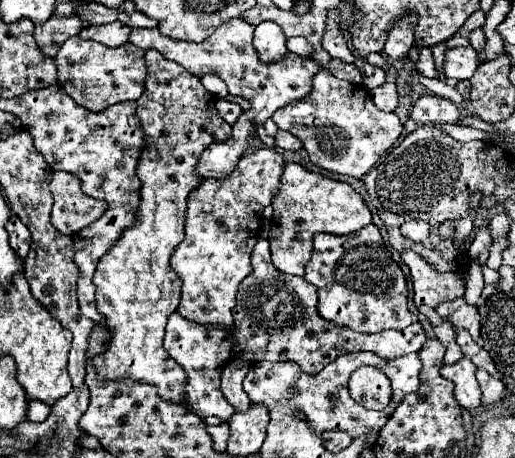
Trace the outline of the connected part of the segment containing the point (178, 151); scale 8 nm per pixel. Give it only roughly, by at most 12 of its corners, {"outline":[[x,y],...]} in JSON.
{"outline":[[146,51],[136,223],[94,273],[112,333],[98,377],[186,405],[162,347],[200,155],[216,95]]}

